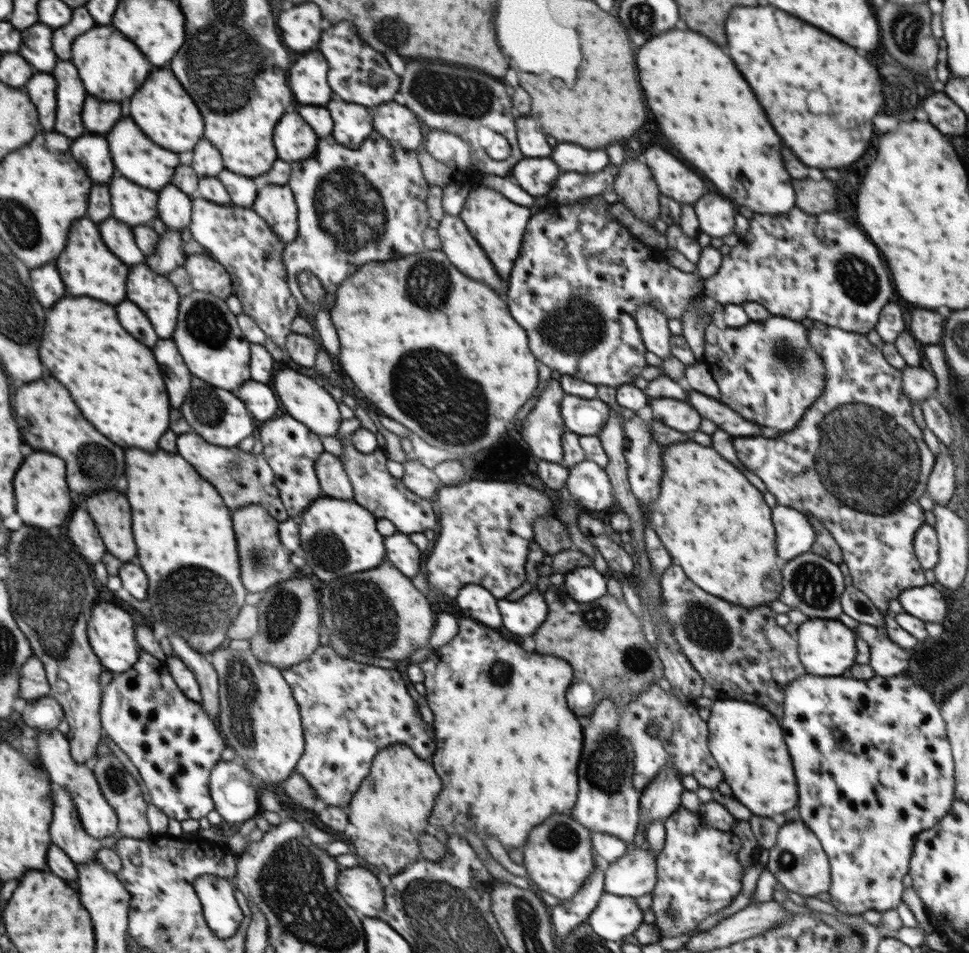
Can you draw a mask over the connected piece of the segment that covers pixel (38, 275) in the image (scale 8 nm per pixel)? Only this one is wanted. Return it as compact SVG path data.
M48 264L32 270L32 290L34 296L40 298L40 304L44 308L50 308L58 298L64 296L64 282L58 270Z

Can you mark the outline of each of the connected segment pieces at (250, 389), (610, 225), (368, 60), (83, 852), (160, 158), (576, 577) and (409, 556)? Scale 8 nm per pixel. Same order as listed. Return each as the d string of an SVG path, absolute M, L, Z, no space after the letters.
M255 380L244 381L240 388L236 391L239 399L242 399L247 408L255 415L256 420L268 420L278 412L278 398L275 396L274 390L266 383L260 384Z
M599 196L584 197L575 203L562 205L550 204L546 208L535 210L528 221L526 232L524 232L524 240L522 240L520 252L516 263L514 263L508 279L508 308L512 318L526 330L528 340L530 340L530 350L536 356L536 360L544 362L551 370L560 372L561 375L568 374L578 380L590 382L594 386L613 386L617 387L621 384L633 384L637 376L642 374L642 369L647 365L645 354L647 349L642 341L640 330L638 329L634 314L636 308L641 305L647 305L656 308L658 312L662 312L667 320L681 319L687 308L691 305L696 294L703 293L703 280L697 272L686 274L674 266L670 266L666 262L663 252L648 247L640 241L630 230L623 225L616 217L614 217L606 209L607 201Z
M338 22L330 30L326 30L320 40L320 50L330 64L330 70L328 70L330 88L342 100L371 108L390 102L394 94L399 92L398 75L388 66L386 58L380 52L372 50L360 40L352 22Z
M53 784L54 818L52 818L51 840L58 848L78 864L92 864L102 844L92 838L79 818L79 812L72 803L68 790Z
M124 118L120 120L114 130L108 132L108 142L112 142L112 158L116 158L116 170L120 170L122 176L132 178L132 182L140 184L140 186L148 186L150 190L162 190L170 180L174 180L174 172L176 168L182 164L180 156L176 152L164 150L158 144L154 144L146 134L142 134L142 130L130 120Z
M593 566L578 567L564 574L564 589L576 602L592 602L607 592L607 579Z
M396 532L384 538L386 559L408 578L414 578L422 566L422 552L408 535Z

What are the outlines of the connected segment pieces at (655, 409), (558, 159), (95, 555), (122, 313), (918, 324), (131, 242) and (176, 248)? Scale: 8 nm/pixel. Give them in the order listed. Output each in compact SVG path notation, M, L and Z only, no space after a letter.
M672 398L650 400L652 418L666 424L678 432L693 434L700 428L702 416L687 402Z
M558 144L549 156L558 164L563 172L576 172L580 174L596 173L604 170L610 162L604 150L588 152L576 144Z
M76 510L72 514L72 522L68 522L68 536L76 542L76 548L84 554L84 558L88 558L88 562L94 564L102 560L106 548L87 510Z
M122 302L116 306L116 312L118 312L118 320L120 324L138 340L142 342L144 346L152 348L156 342L158 342L158 336L154 334L146 314L134 304L134 302Z
M914 310L910 316L911 336L920 344L940 344L942 340L942 330L944 328L944 318L932 310Z
M108 218L100 224L100 230L104 230L104 242L108 242L108 246L112 246L112 250L116 250L116 254L120 254L128 266L144 263L146 256L138 248L131 226Z
M167 229L164 234L159 235L156 252L150 255L146 262L155 274L167 276L185 263L186 254L182 250L184 241L181 234L180 230Z

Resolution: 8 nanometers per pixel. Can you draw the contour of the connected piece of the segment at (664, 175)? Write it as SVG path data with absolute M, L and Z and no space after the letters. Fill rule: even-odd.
M648 148L644 152L644 162L648 164L659 192L682 205L693 205L706 192L704 180L662 148Z

